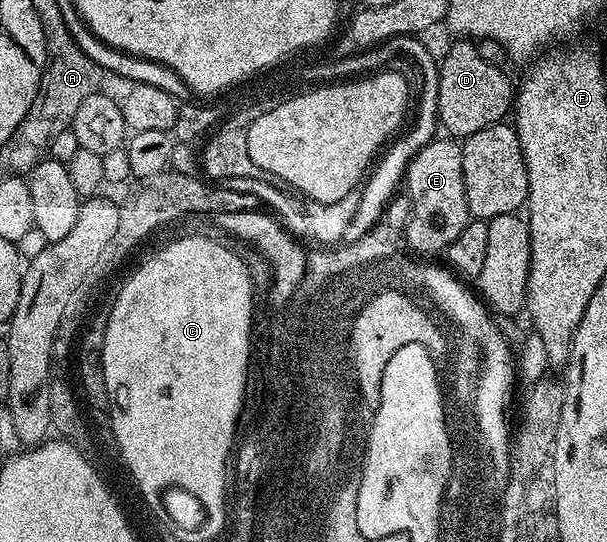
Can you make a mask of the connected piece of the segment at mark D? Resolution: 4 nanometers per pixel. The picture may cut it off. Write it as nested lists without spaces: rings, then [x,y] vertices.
[[[461,38],[449,48],[449,53],[440,57],[438,70],[439,74],[439,100],[438,100],[438,118],[440,127],[445,128],[450,137],[464,138],[483,130],[492,124],[502,123],[510,115],[515,99],[514,81],[509,81],[509,76],[505,73],[504,67],[497,67],[486,59],[481,58],[477,53],[476,43],[468,39]]]

